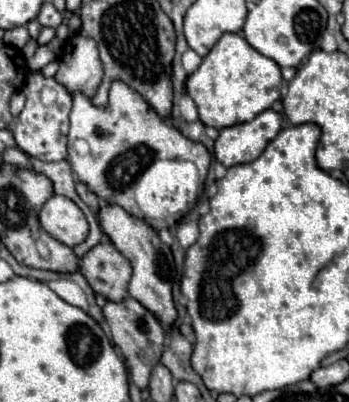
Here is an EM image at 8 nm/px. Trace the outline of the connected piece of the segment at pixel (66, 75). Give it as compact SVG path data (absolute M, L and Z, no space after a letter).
M72 35L64 41L62 53L58 57L58 71L54 79L68 89L68 93L84 93L86 97L94 97L102 77L102 61L98 57L98 47L94 39Z

